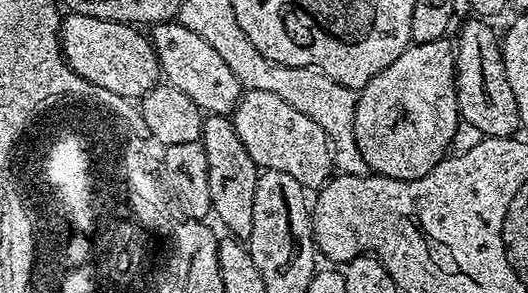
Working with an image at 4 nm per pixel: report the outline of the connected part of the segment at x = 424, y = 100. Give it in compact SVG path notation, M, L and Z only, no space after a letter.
M448 37L430 42L413 42L383 72L379 72L357 95L355 144L363 152L370 171L395 180L415 180L427 176L446 157L459 123L457 112L457 68L455 50Z

